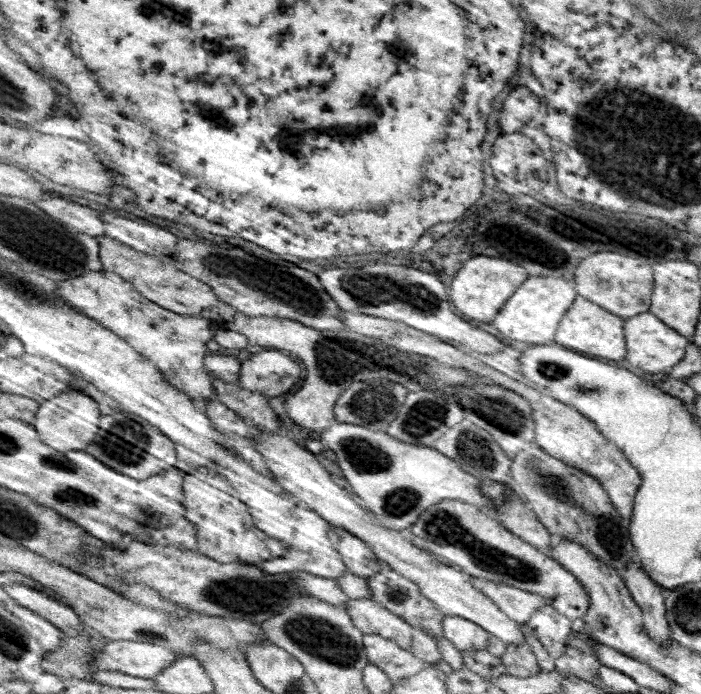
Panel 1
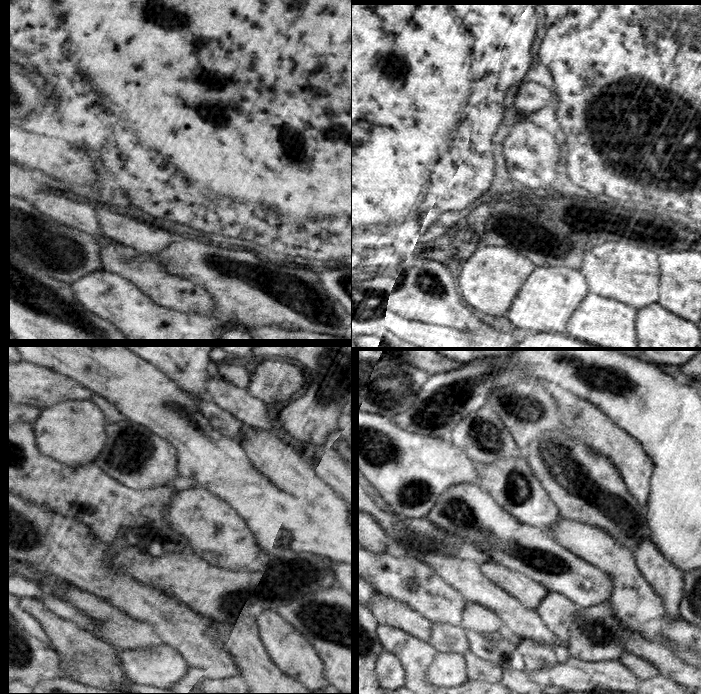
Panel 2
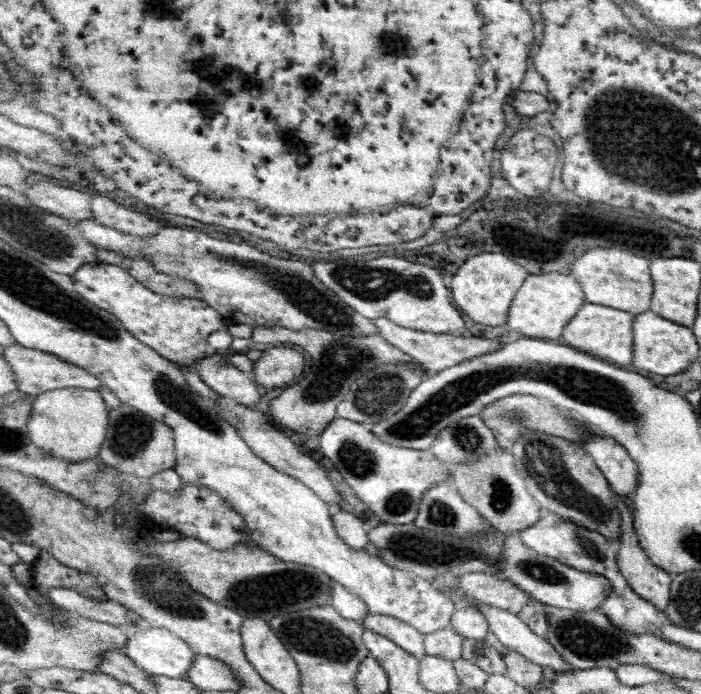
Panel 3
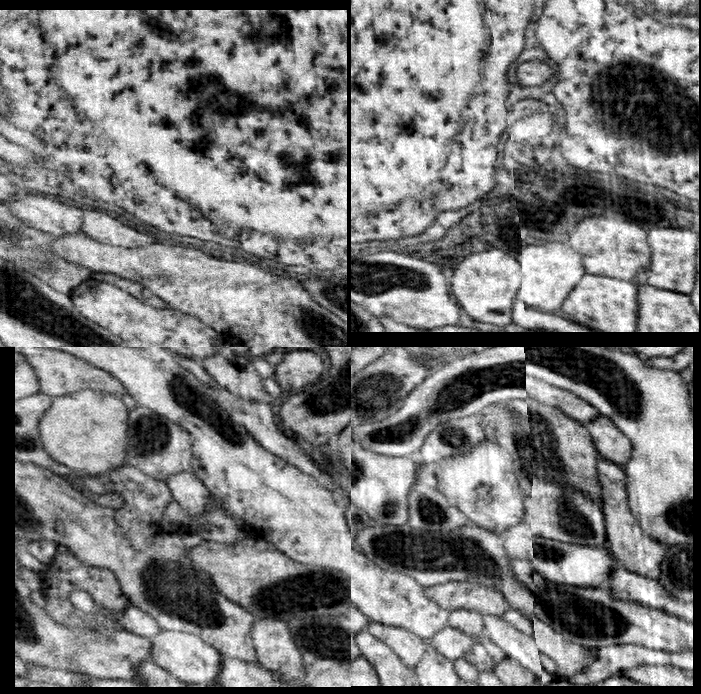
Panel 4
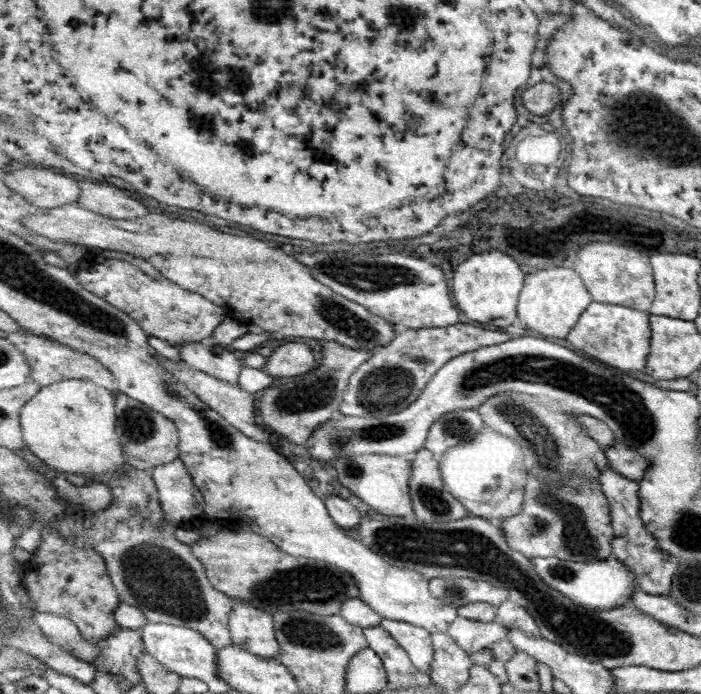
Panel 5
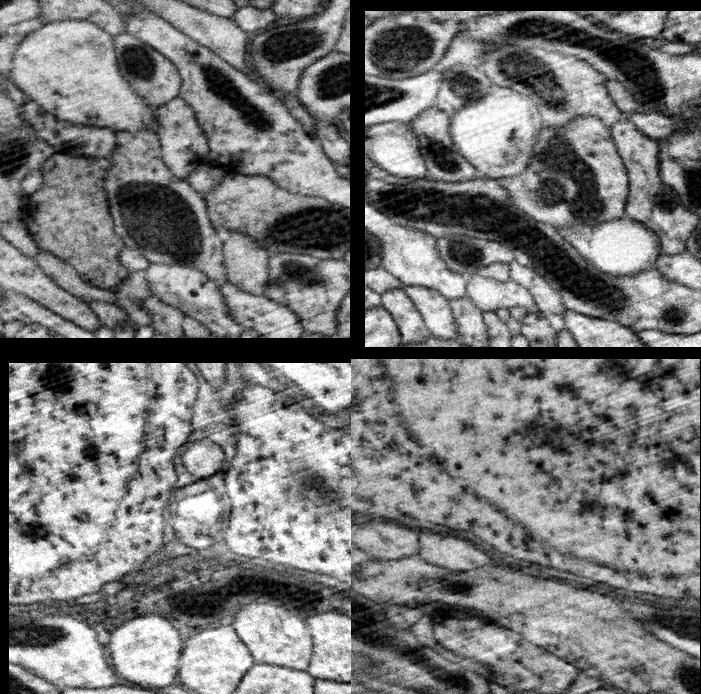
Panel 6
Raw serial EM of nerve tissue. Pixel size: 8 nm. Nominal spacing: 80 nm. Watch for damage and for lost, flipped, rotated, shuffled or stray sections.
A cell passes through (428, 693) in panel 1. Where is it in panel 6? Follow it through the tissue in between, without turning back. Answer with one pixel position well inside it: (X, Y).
(473, 326)

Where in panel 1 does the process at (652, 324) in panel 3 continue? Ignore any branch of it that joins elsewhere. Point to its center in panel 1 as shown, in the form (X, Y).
(652, 346)

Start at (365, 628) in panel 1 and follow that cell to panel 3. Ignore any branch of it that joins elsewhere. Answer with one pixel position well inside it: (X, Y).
(409, 638)

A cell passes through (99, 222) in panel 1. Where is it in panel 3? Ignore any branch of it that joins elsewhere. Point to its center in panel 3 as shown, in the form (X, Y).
(72, 206)

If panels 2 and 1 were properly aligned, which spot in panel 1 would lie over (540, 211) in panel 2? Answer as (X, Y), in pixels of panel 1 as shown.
(532, 219)

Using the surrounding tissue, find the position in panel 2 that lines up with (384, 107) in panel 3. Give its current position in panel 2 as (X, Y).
(378, 125)

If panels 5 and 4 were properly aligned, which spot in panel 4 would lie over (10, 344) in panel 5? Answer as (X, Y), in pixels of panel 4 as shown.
(26, 350)

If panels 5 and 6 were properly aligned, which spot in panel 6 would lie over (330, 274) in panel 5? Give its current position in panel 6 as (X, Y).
(679, 633)

